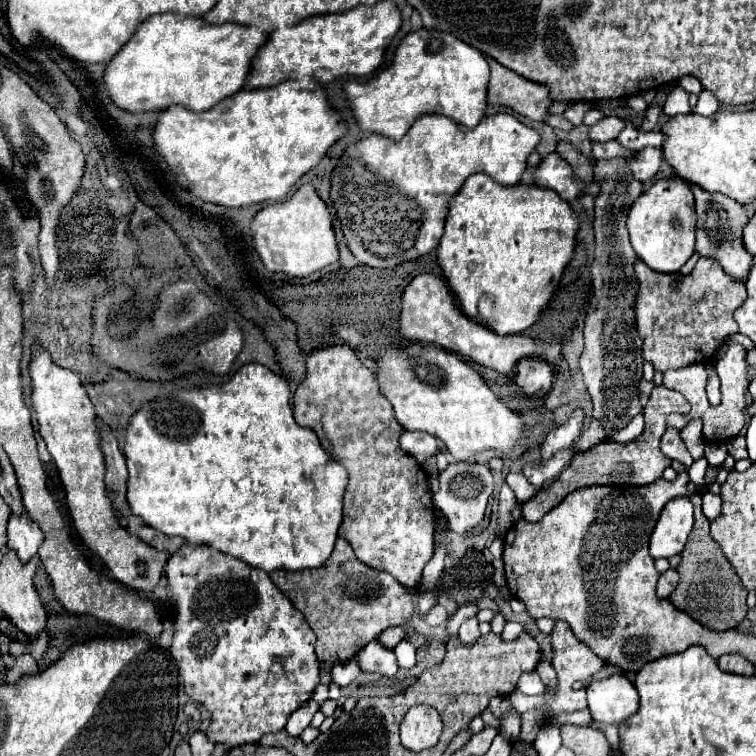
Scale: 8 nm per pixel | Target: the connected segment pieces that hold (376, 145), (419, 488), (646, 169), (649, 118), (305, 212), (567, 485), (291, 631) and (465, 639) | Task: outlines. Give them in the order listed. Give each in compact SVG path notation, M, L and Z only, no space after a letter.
M426 114L418 122L414 122L410 132L398 142L378 134L370 134L356 144L350 144L330 176L330 200L350 252L360 264L370 268L394 268L402 262L430 254L438 246L438 240L442 236L448 200L460 190L462 182L470 174L486 172L502 186L516 184L526 170L526 158L534 150L538 140L540 136L532 128L520 124L510 114L484 116L472 130L456 124L446 116Z
M326 346L326 348L318 348L318 350L314 350L312 354L306 356L306 378L302 380L302 384L294 392L294 420L298 424L306 424L308 428L312 428L316 432L322 448L326 450L326 454L332 456L336 462L340 462L348 470L348 488L346 488L346 494L344 494L344 518L342 518L342 526L340 526L338 534L350 542L350 546L352 546L352 550L354 550L354 554L356 554L356 558L360 562L364 562L370 568L374 566L380 572L392 574L406 588L414 588L416 582L422 576L422 568L426 566L426 562L434 554L434 504L432 504L432 492L430 492L428 476L422 470L422 466L418 464L418 460L414 460L414 456L402 452L402 448L400 448L400 436L402 436L402 432L406 432L406 428L402 428L394 420L392 406L380 394L378 384L374 380L374 374L358 360L358 356L354 354L354 350L350 346Z
M644 148L638 154L634 154L632 158L626 158L626 162L628 162L628 168L632 170L632 176L638 182L650 184L660 168L662 150L660 148Z
M650 106L650 108L646 110L646 116L644 116L644 122L642 122L640 130L644 130L644 132L654 130L654 128L656 128L656 124L658 124L660 114L662 114L662 106Z
M310 184L300 186L288 200L264 206L250 224L252 248L268 272L288 274L290 278L310 276L338 260L338 246L332 232L332 216Z
M656 386L648 398L648 404L644 406L644 432L626 444L604 440L596 446L592 446L588 452L578 454L572 458L572 462L560 472L560 476L548 486L542 488L534 498L526 500L522 504L522 516L528 522L538 522L546 512L550 512L554 506L558 506L566 494L574 492L576 488L582 486L620 486L620 484L630 484L630 486L644 486L652 484L662 476L662 472L670 466L670 458L666 458L660 452L660 438L666 430L666 416L670 412L690 412L690 404L674 390L668 390L664 386Z
M184 544L182 548L178 548L170 558L168 558L168 564L166 564L166 578L168 578L168 588L172 592L172 596L176 598L176 612L174 612L174 642L172 642L172 648L170 648L170 654L178 666L178 672L184 680L184 690L186 694L204 704L210 712L212 712L212 724L206 732L206 736L212 740L212 742L224 742L224 744L232 744L232 746L242 746L242 744L248 744L248 742L258 742L262 734L268 734L268 732L280 732L288 720L288 716L298 710L300 706L304 706L312 694L314 694L314 688L318 686L320 682L320 662L316 658L316 652L314 652L314 644L316 644L316 636L314 632L310 630L308 622L304 620L304 616L290 604L290 600L286 600L286 596L272 584L268 572L264 570L258 570L258 568L252 568L248 566L244 560L240 558L234 558L234 556L228 556L228 554L222 554L218 550L212 550L210 546L206 544Z
M470 618L466 620L462 626L460 626L460 640L464 646L474 646L474 642L480 638L480 632L478 632L478 620L476 618Z

